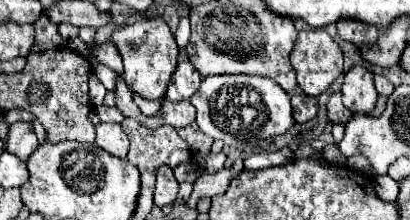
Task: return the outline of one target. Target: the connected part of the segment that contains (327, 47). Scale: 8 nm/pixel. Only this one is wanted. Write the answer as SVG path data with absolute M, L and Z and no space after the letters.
M300 31L290 53L298 85L308 95L324 93L342 75L342 49L324 31Z

